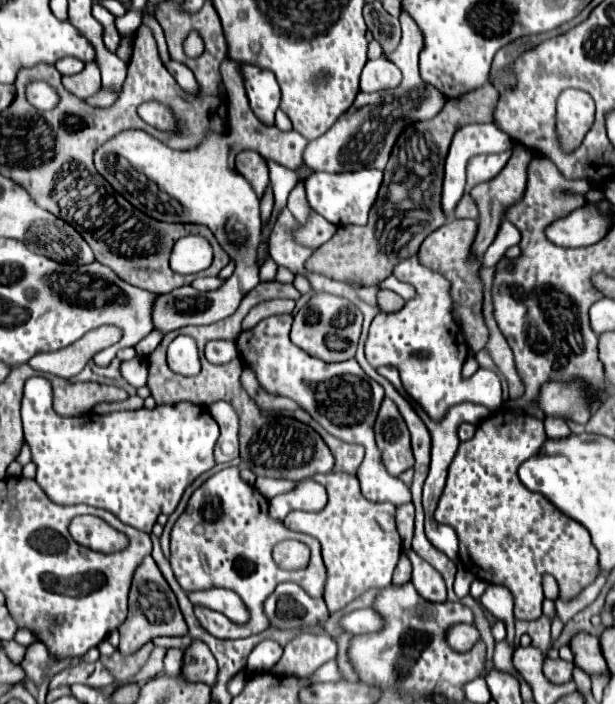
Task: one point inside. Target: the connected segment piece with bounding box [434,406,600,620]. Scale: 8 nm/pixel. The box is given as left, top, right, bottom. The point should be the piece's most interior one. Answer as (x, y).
(510, 536)

